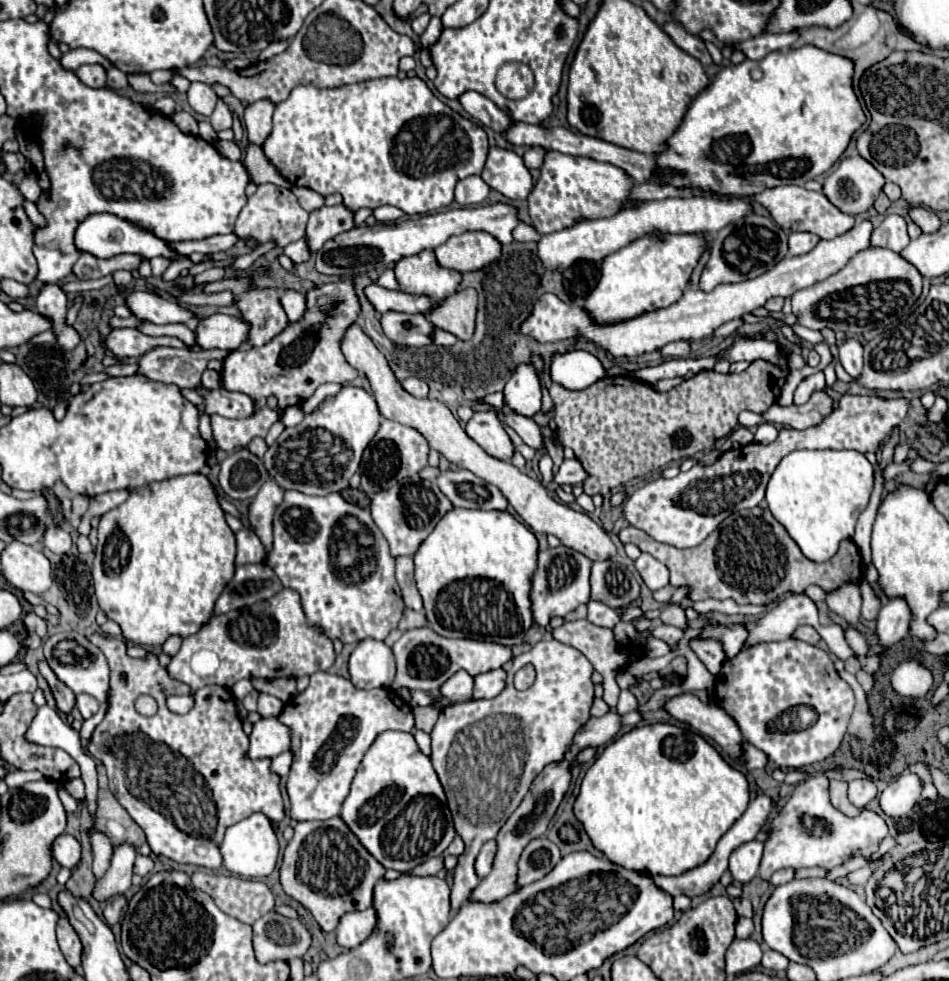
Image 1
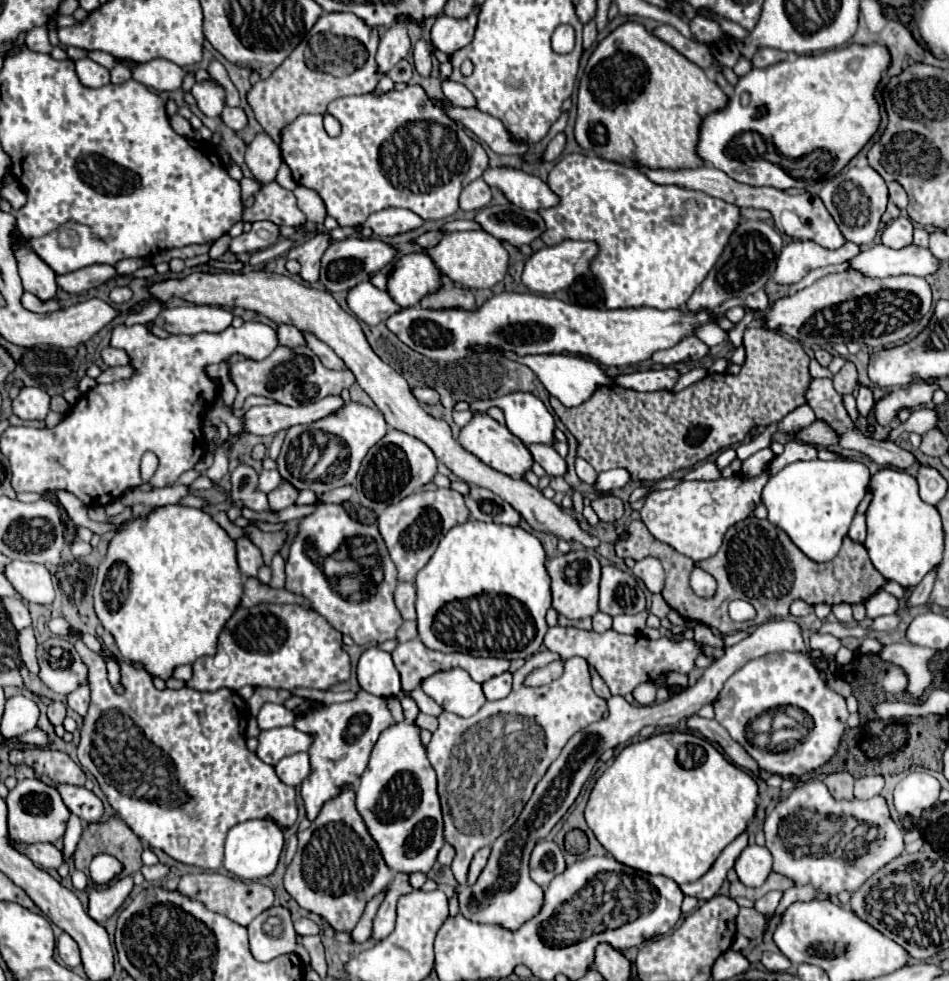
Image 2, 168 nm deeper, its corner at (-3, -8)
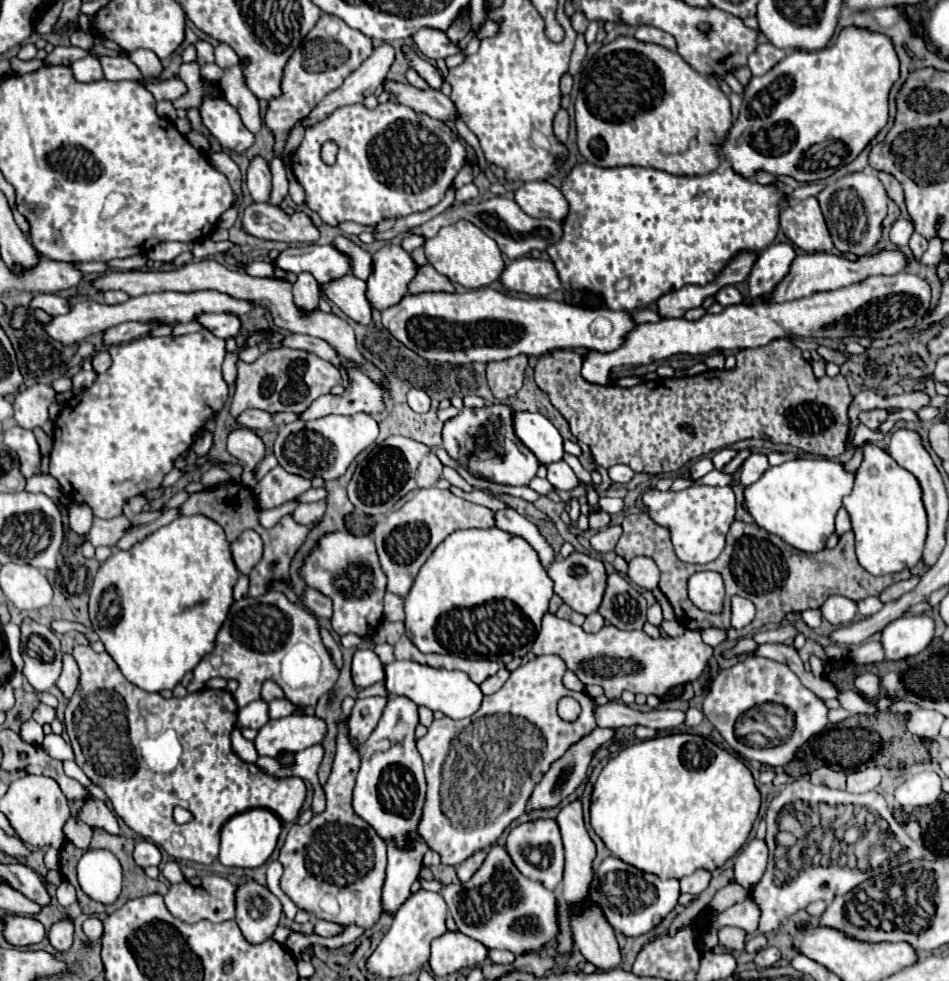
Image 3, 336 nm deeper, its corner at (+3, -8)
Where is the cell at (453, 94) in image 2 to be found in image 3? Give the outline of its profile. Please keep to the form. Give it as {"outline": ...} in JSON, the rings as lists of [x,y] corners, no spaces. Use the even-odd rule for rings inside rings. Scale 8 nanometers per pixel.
{"outline":[[[407,48],[405,52],[407,52],[407,56],[409,56],[411,68],[415,68],[415,70],[419,72],[419,76],[421,76],[433,90],[441,90],[441,86],[443,86],[443,76],[441,76],[441,72],[439,72],[435,66],[431,66],[427,60],[419,58],[413,50]]]}

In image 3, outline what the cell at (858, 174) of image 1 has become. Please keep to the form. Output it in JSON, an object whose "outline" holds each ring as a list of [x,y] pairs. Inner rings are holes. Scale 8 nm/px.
{"outline":[[[873,172],[847,174],[835,182],[829,182],[817,194],[817,200],[821,204],[833,244],[839,252],[851,252],[859,256],[875,250],[881,238],[881,222],[887,216],[887,200],[889,200],[877,174]]]}

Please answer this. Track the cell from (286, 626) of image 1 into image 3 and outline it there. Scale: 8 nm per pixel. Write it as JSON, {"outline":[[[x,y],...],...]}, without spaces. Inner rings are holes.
{"outline":[[[271,590],[271,592],[267,592],[267,594],[259,596],[259,598],[249,598],[247,596],[247,598],[241,598],[241,600],[233,602],[233,606],[231,606],[231,610],[227,614],[227,620],[223,622],[223,626],[221,626],[221,630],[217,634],[215,650],[209,652],[195,666],[193,680],[187,686],[187,690],[189,692],[197,692],[197,690],[205,688],[205,684],[211,678],[225,678],[225,680],[233,678],[233,680],[239,682],[239,688],[235,692],[235,700],[237,700],[239,708],[247,706],[253,700],[259,700],[261,686],[263,686],[265,680],[277,682],[283,688],[285,696],[293,704],[303,704],[303,706],[311,706],[313,708],[321,696],[329,694],[335,688],[335,684],[339,680],[339,668],[335,666],[333,656],[329,654],[329,650],[321,642],[321,624],[319,624],[319,620],[311,612],[307,612],[305,608],[289,602],[285,598],[285,594]],[[295,642],[309,644],[321,656],[323,666],[321,666],[321,678],[319,678],[317,686],[293,690],[281,680],[279,662],[291,650],[291,646]]]}

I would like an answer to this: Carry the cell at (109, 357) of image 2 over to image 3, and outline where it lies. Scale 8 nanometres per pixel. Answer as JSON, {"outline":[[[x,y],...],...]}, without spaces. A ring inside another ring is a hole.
{"outline":[[[101,350],[101,352],[97,352],[97,354],[93,356],[93,370],[95,370],[97,374],[103,374],[109,366],[111,366],[111,356],[109,356],[109,352]]]}

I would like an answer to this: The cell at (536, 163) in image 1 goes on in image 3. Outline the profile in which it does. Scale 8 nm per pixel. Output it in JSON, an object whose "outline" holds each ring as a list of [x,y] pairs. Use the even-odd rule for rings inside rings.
{"outline":[[[559,110],[555,116],[555,122],[553,122],[553,132],[561,144],[567,140],[567,130],[569,130],[569,116],[565,110]]]}

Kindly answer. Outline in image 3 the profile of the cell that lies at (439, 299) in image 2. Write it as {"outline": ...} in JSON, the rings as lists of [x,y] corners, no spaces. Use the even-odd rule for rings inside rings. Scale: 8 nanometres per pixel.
{"outline":[[[421,266],[417,276],[409,284],[411,294],[421,294],[421,292],[455,292],[453,284],[449,282],[447,276],[439,274],[433,266]]]}

